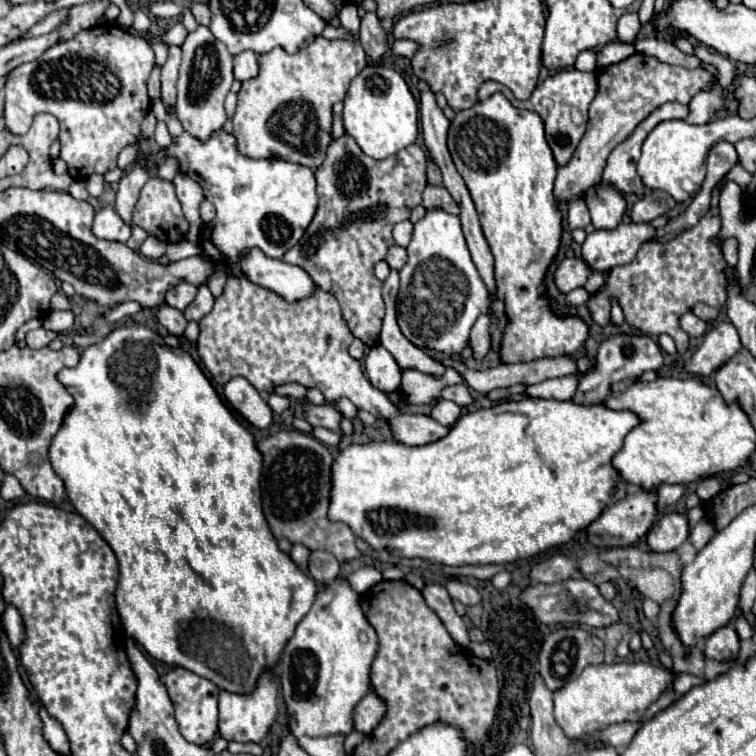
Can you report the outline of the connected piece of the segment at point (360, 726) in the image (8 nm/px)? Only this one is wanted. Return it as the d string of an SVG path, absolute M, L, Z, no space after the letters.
M374 692L366 694L352 710L354 730L362 734L370 734L376 728L376 724L382 720L384 712L386 712L384 702Z

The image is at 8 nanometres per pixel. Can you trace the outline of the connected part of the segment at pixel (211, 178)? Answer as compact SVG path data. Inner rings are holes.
M160 98L151 100L150 109L157 119L166 122L168 130L170 130L172 144L168 146L168 156L178 160L180 172L200 178L204 198L210 200L210 204L214 204L214 208L216 208L216 218L210 224L206 224L200 232L200 248L204 250L206 258L210 258L214 262L232 264L232 262L236 262L234 254L238 254L246 248L254 248L254 246L258 246L270 258L282 258L292 246L298 244L298 240L306 232L308 224L312 222L316 206L318 206L316 178L310 168L294 164L294 162L286 162L280 158L258 158L258 160L248 158L236 150L236 138L234 138L234 134L230 134L226 130L214 132L214 136L210 136L210 140L206 140L206 142L194 140L194 136L190 136L182 128L182 124L178 124L178 118L167 110Z

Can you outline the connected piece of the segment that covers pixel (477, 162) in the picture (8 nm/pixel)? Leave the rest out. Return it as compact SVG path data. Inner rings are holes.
M492 94L486 102L478 102L474 108L470 110L462 110L456 114L456 118L452 120L450 124L450 130L448 130L448 150L452 154L452 160L456 164L456 170L458 174L464 178L466 182L466 188L470 190L470 196L476 204L476 210L478 210L478 216L480 216L480 226L482 226L482 232L484 232L484 238L490 246L490 252L494 256L494 280L496 280L496 298L504 302L506 306L506 316L508 316L508 324L504 328L504 334L502 334L502 342L500 342L500 360L502 364L516 364L516 362L532 362L532 360L540 360L540 358L558 358L558 356L572 356L584 342L586 338L590 336L590 326L586 324L586 320L582 320L580 316L558 316L554 310L552 310L552 304L550 304L550 298L546 294L546 270L548 266L552 264L552 260L556 258L558 254L558 248L560 248L560 238L562 238L562 214L558 210L558 204L554 200L554 178L556 178L556 160L552 156L552 150L546 142L546 136L544 136L544 122L540 120L540 116L536 112L530 112L530 110L518 110L514 108L502 94Z

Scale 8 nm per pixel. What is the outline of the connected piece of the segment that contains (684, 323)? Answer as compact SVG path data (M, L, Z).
M686 312L680 316L680 328L688 334L688 336L702 336L708 328L708 324L704 320L698 320L698 316L694 316L692 312Z

